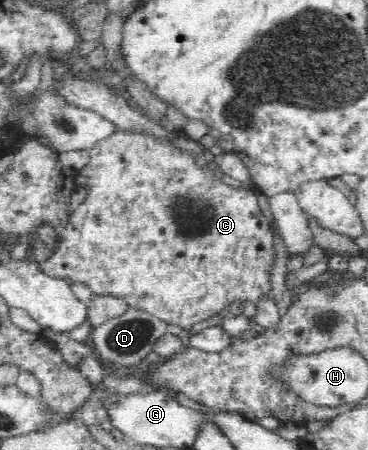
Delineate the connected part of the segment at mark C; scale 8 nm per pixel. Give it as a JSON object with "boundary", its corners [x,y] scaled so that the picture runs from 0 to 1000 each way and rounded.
{"boundary":[[[321,289],[288,309],[272,311],[242,331],[242,360],[234,371],[215,378],[204,393],[209,416],[245,411],[234,447],[188,478],[182,504],[158,522],[155,553],[139,571],[109,589],[114,604],[152,618],[188,618],[196,627],[239,636],[261,656],[310,658],[337,662],[348,682],[399,691],[408,700],[429,704],[454,720],[481,722],[497,733],[522,729],[543,713],[598,698],[641,669],[677,669],[690,676],[715,658],[736,658],[736,607],[747,587],[747,558],[742,549],[742,518],[723,478],[707,469],[698,429],[668,418],[641,418],[603,404],[573,378],[549,371],[527,342],[478,329],[462,311],[413,307],[408,300],[372,298]]]}

